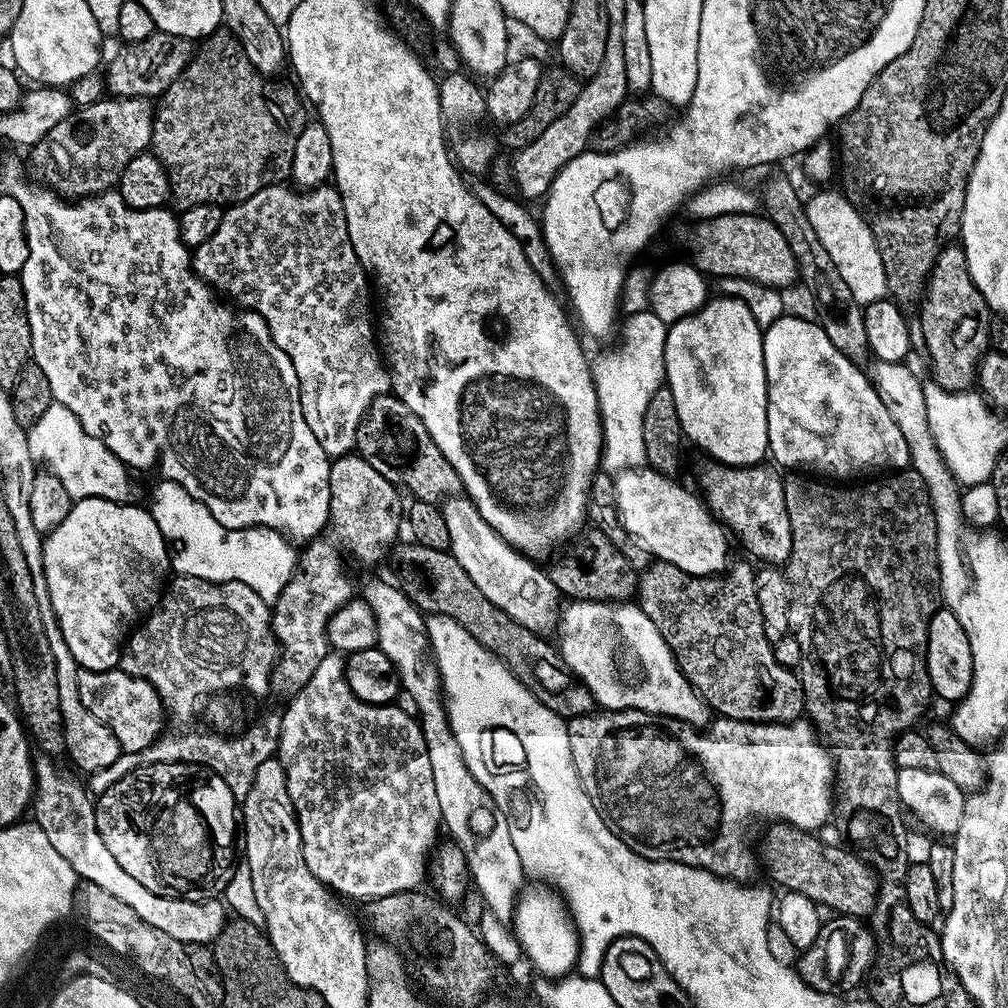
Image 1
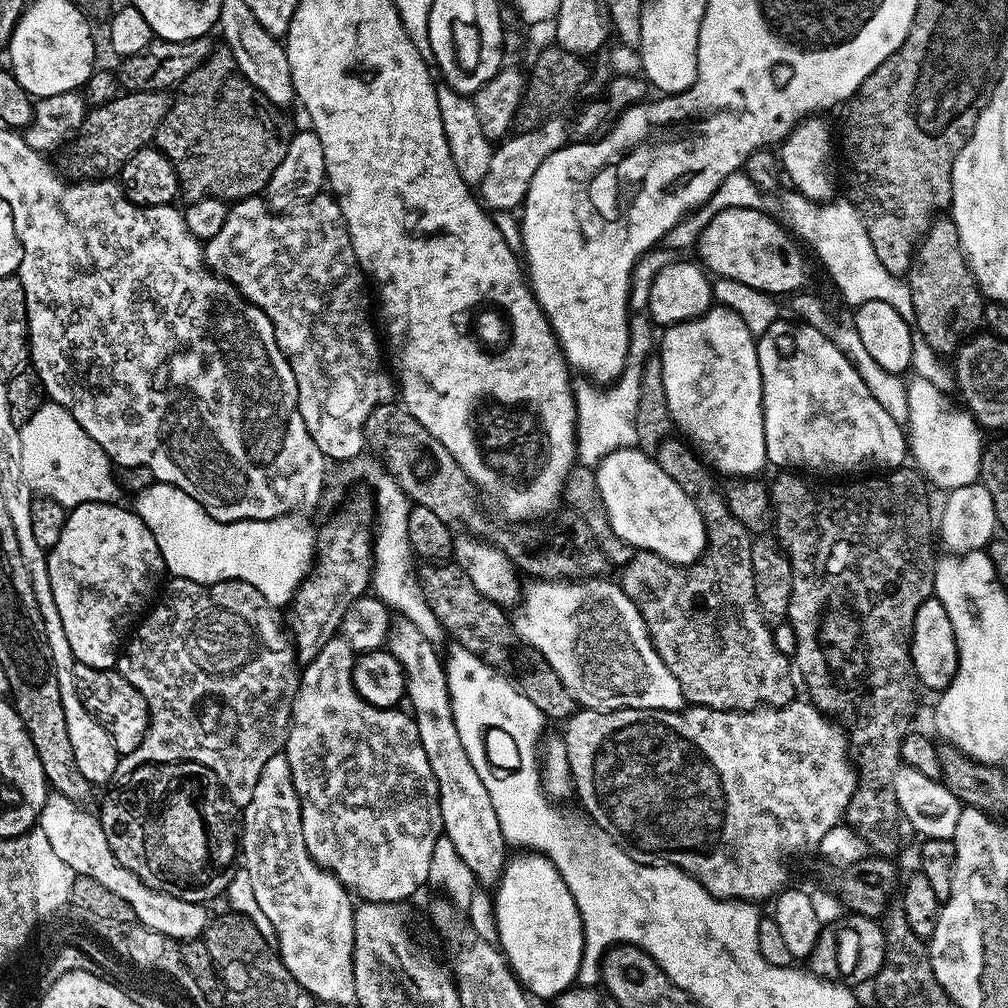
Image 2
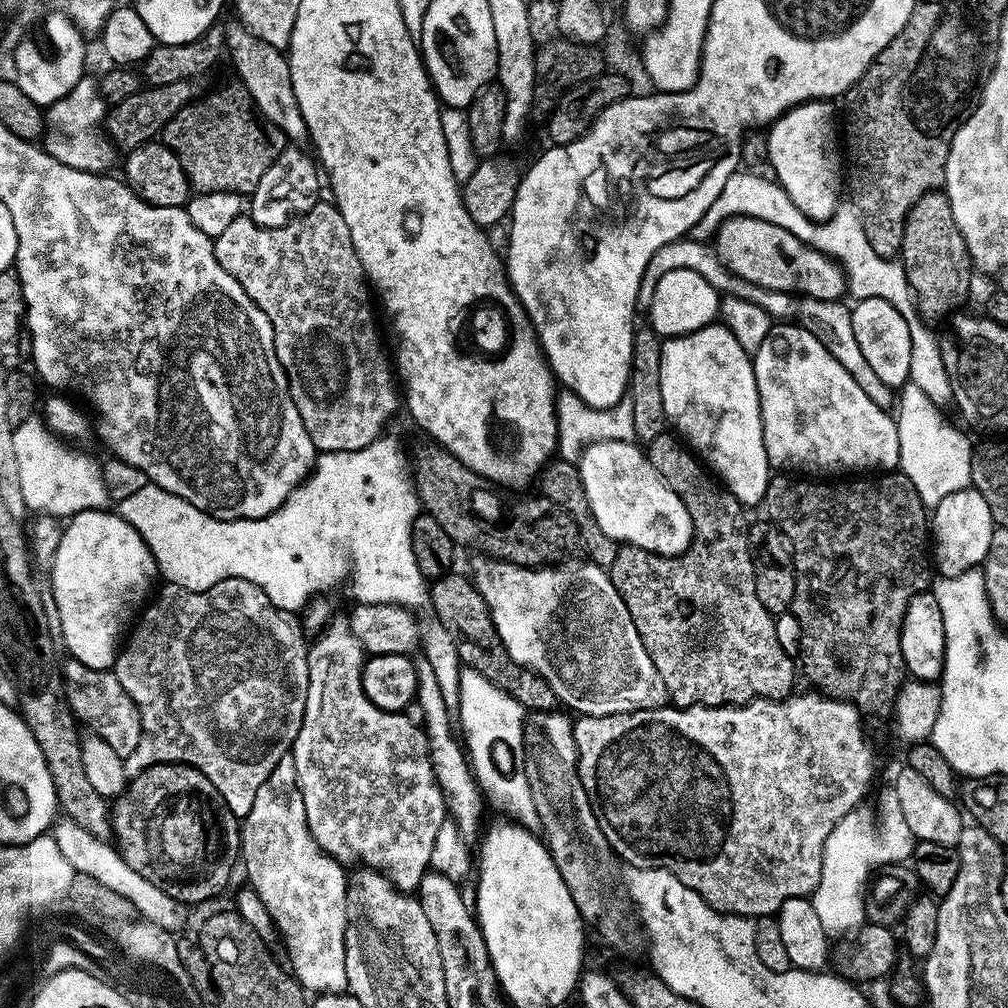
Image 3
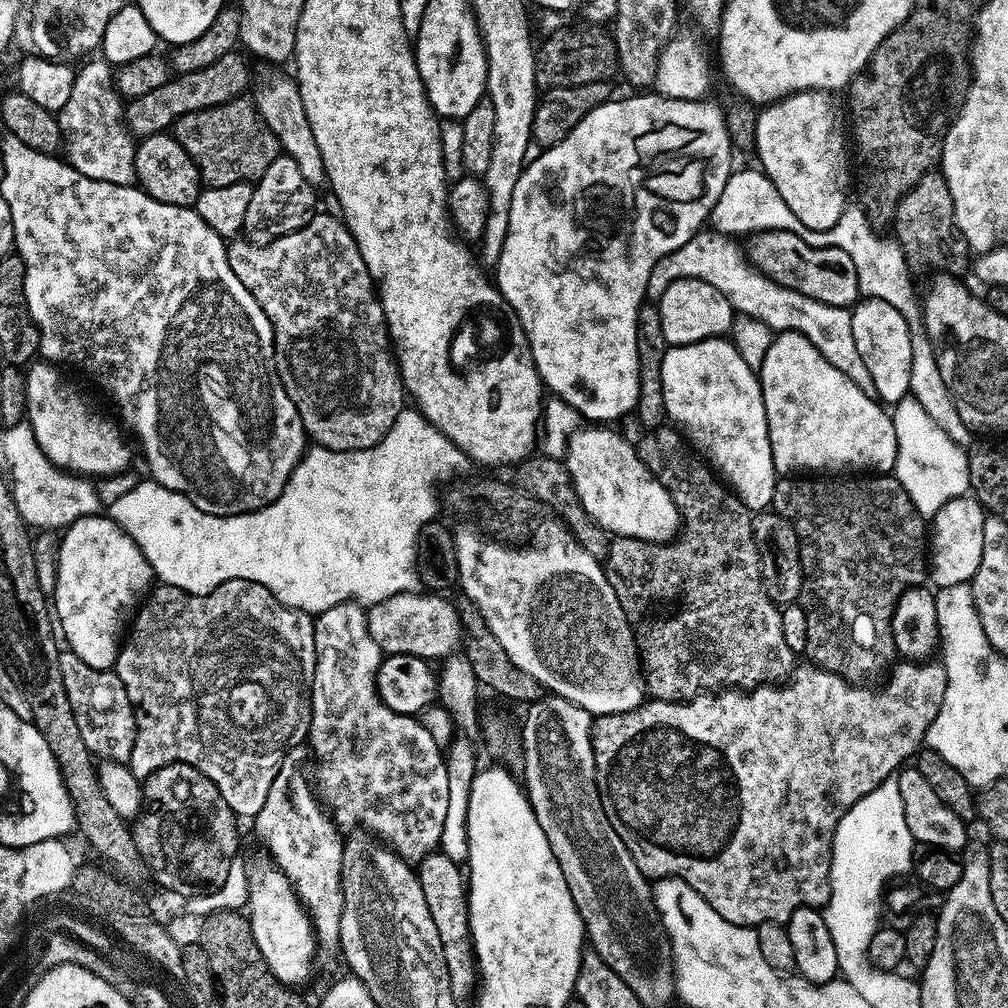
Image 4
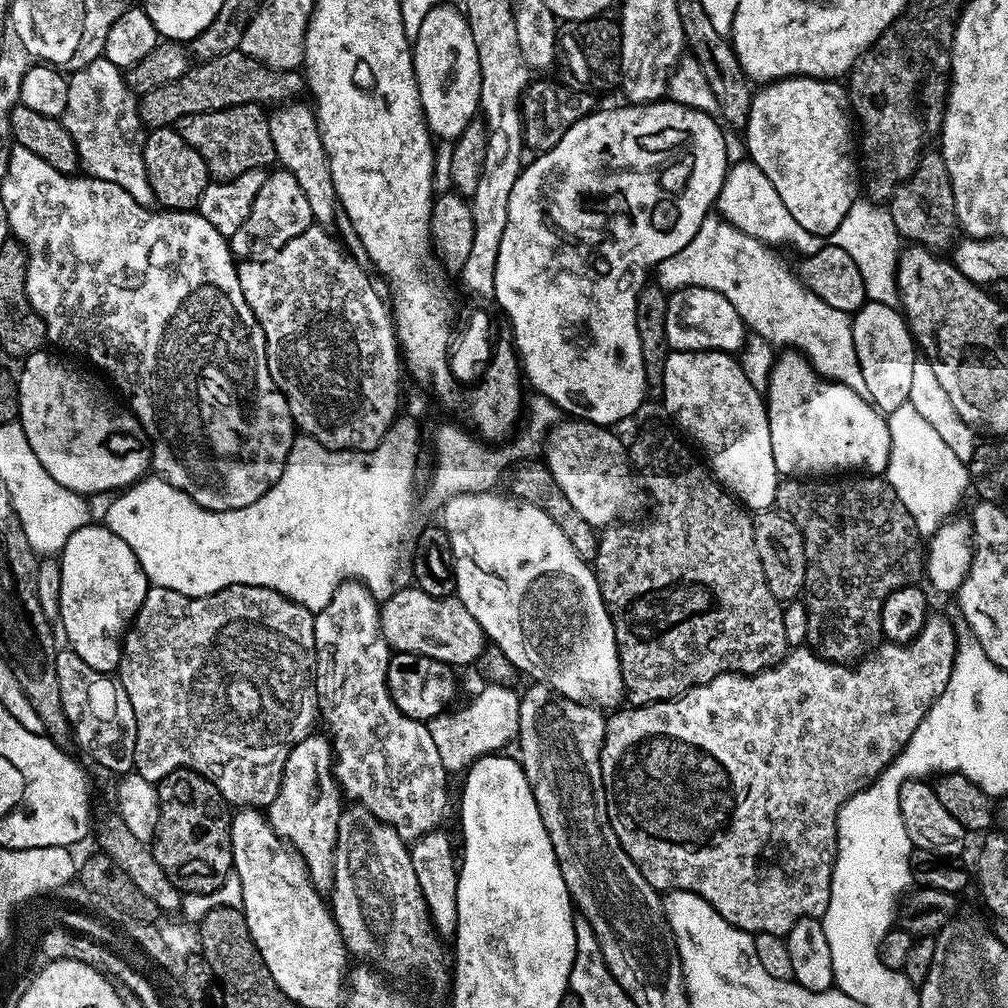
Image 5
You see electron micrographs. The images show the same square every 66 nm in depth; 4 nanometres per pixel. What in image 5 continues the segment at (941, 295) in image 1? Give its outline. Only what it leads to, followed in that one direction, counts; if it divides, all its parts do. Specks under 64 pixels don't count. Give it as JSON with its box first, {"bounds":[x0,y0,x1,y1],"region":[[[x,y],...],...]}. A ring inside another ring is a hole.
{"bounds":[890,151,961,250],"region":[[[925,151],[911,178],[896,187],[896,193],[890,201],[890,211],[894,226],[905,241],[933,250],[944,250],[940,248],[948,247],[951,249],[957,243],[961,226],[956,217],[950,174],[946,170],[946,162],[941,152]]]}

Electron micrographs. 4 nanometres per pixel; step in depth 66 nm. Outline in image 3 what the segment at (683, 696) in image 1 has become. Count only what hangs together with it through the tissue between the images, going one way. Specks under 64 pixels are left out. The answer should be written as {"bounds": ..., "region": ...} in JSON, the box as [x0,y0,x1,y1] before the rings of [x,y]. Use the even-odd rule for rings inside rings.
{"bounds":[470,558,670,716],"region":[[[492,558],[476,559],[480,560],[473,562],[472,572],[470,571],[470,579],[472,583],[476,585],[477,590],[482,594],[482,598],[486,602],[486,606],[492,615],[494,626],[498,630],[498,634],[502,638],[502,642],[506,646],[510,658],[514,663],[520,665],[520,667],[529,668],[537,672],[539,676],[543,676],[544,681],[550,686],[550,690],[554,690],[557,701],[559,701],[565,709],[571,710],[573,713],[579,714],[580,716],[609,716],[610,714],[618,714],[619,712],[637,712],[643,708],[659,708],[669,703],[670,697],[666,686],[662,682],[658,670],[654,668],[654,662],[650,662],[650,654],[646,650],[646,646],[638,634],[634,618],[630,614],[630,610],[624,601],[624,595],[616,589],[611,575],[609,575],[605,569],[591,562],[584,562],[584,564],[580,565],[560,564],[557,568],[548,568],[552,566],[523,568],[517,564],[497,562]]]}

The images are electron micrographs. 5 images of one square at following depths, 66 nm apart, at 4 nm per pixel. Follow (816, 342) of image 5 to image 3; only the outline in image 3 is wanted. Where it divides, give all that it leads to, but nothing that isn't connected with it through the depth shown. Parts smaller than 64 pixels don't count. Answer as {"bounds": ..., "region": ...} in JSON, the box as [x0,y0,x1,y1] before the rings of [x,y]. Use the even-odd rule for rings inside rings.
{"bounds":[638,238,893,410],"region":[[[685,238],[662,246],[662,250],[658,250],[650,258],[650,262],[646,266],[646,274],[642,274],[642,282],[640,283],[638,304],[641,309],[648,309],[654,298],[654,286],[658,286],[662,274],[670,274],[670,270],[694,270],[694,274],[702,274],[702,278],[706,278],[706,282],[710,282],[710,286],[714,286],[717,292],[736,296],[738,299],[745,299],[746,302],[756,303],[777,321],[795,322],[801,328],[810,330],[810,334],[814,334],[814,338],[818,338],[822,342],[822,346],[826,346],[826,350],[830,350],[830,354],[834,354],[834,358],[838,358],[838,362],[842,362],[842,366],[846,366],[846,370],[850,370],[850,378],[854,378],[854,382],[858,382],[858,386],[862,386],[862,390],[866,390],[868,397],[879,408],[888,410],[893,407],[893,389],[888,388],[886,382],[882,382],[882,378],[878,378],[878,374],[874,374],[870,362],[866,362],[862,350],[858,350],[858,342],[854,342],[852,310],[847,303],[838,300],[801,298],[791,292],[775,292],[774,290],[766,290],[762,286],[754,286],[750,282],[735,276],[720,261],[715,247],[709,246],[702,240]]]}

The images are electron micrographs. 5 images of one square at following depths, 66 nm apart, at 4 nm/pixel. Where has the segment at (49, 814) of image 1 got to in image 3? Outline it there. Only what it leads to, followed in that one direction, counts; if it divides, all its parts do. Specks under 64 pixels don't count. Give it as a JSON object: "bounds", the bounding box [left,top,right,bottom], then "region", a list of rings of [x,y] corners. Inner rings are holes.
{"bounds":[50,818,185,930],"region":[[[67,818],[57,819],[50,835],[54,838],[54,842],[58,842],[58,850],[62,850],[66,862],[70,862],[73,873],[94,878],[102,882],[102,886],[110,886],[114,894],[134,902],[136,910],[158,926],[169,930],[177,930],[176,928],[183,926],[185,909],[180,901],[163,892],[158,886],[154,886],[154,882],[142,878],[142,874],[130,870],[130,866],[126,866],[119,851],[109,841],[94,838],[90,830],[84,830],[82,826]]]}

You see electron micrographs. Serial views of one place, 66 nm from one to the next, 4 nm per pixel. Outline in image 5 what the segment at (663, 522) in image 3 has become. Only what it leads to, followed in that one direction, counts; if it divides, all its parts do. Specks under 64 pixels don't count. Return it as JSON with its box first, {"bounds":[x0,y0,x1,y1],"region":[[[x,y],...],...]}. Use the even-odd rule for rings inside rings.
{"bounds":[542,418,637,530],"region":[[[568,418],[547,433],[546,447],[542,452],[550,474],[566,498],[595,530],[603,530],[617,523],[637,488],[629,449],[612,432],[615,431],[603,424]]]}

